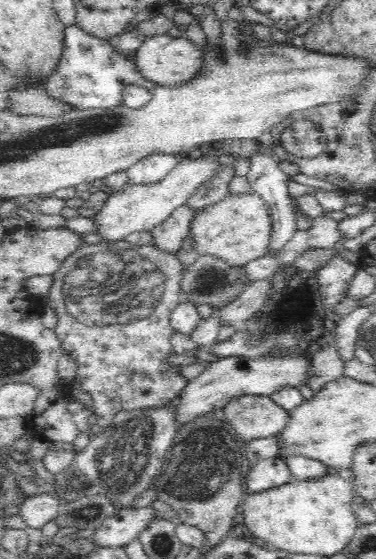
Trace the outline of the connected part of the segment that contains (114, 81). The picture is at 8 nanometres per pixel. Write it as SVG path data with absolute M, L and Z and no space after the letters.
M77 25L66 27L64 33L64 44L61 57L57 66L53 68L53 72L45 79L43 87L47 91L47 95L53 99L54 103L59 102L59 107L63 113L69 112L89 112L100 110L115 110L124 105L123 90L127 86L143 86L149 92L159 86L156 82L145 78L137 64L137 52L121 53L117 46L111 44L111 40L99 39L95 36L87 34Z

